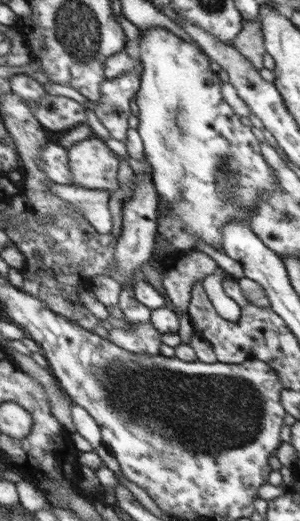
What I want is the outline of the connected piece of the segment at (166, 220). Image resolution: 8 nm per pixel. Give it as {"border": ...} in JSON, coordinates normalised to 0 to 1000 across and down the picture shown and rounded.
{"border":[[[527,50],[463,60],[470,65],[463,113],[480,131],[467,142],[467,173],[453,179],[450,186],[457,203],[463,203],[463,234],[453,250],[470,261],[480,278],[487,309],[507,321],[507,349],[520,359],[520,367],[527,367],[530,374],[540,378],[543,390],[553,393],[553,403],[527,409],[520,426],[527,432],[523,449],[543,459],[543,463],[550,463],[550,466],[557,466],[557,478],[540,484],[517,480],[510,486],[510,497],[527,501],[550,516],[563,516],[597,493],[650,482],[650,472],[657,472],[663,463],[680,463],[697,472],[710,472],[717,480],[743,478],[740,436],[777,422],[823,428],[820,420],[827,420],[833,405],[853,401],[853,393],[867,388],[873,369],[920,367],[920,363],[927,363],[927,351],[920,349],[920,336],[910,332],[900,317],[870,298],[870,273],[857,269],[857,263],[837,253],[837,244],[803,236],[800,225],[790,223],[777,215],[777,209],[750,196],[737,175],[740,157],[723,144],[723,138],[697,127],[697,109],[690,109],[663,90],[587,71],[553,54]]]}

